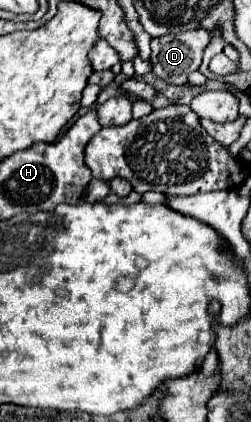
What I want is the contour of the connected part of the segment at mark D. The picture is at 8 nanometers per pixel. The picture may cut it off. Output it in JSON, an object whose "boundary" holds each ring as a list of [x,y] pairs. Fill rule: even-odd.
{"boundary":[[[191,30],[187,34],[167,34],[151,40],[153,74],[167,84],[183,86],[189,72],[201,66],[203,50],[209,44],[205,30]]]}

